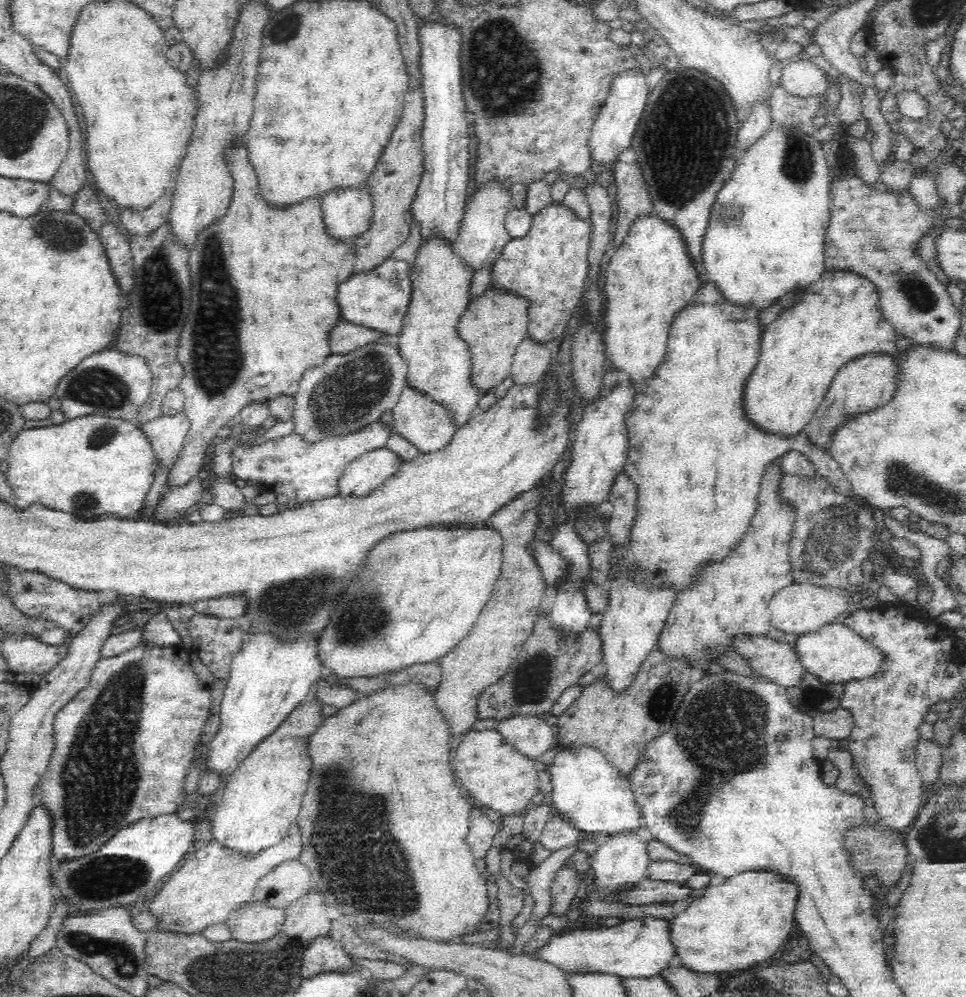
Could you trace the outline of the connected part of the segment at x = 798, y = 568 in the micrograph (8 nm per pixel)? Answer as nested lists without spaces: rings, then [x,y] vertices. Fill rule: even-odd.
[[[817,473],[816,476],[785,475],[781,481],[780,493],[796,507],[796,520],[790,540],[790,563],[794,581],[816,583],[816,585],[849,586],[847,579],[849,571],[861,566],[861,562],[876,544],[873,506],[858,495],[838,493],[836,487]]]

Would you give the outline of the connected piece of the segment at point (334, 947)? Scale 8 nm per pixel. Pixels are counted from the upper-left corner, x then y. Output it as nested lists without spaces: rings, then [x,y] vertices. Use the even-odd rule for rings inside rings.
[[[330,934],[310,940],[302,951],[301,959],[300,973],[304,979],[310,978],[312,975],[321,973],[322,971],[350,970],[354,965],[351,957],[346,953],[344,947],[342,947],[342,943],[334,940]]]

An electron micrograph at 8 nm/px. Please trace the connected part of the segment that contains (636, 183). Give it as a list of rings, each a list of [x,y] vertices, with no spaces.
[[[617,159],[611,164],[608,176],[612,176],[612,180],[616,182],[618,191],[616,192],[618,222],[616,222],[616,232],[612,241],[617,247],[627,238],[631,223],[644,214],[650,214],[654,209],[640,166],[636,162],[626,164]]]

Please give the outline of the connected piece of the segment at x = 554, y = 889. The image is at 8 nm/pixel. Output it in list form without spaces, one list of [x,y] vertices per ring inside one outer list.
[[[563,866],[556,874],[554,882],[550,887],[549,914],[554,917],[566,918],[572,904],[580,878],[577,872]]]

